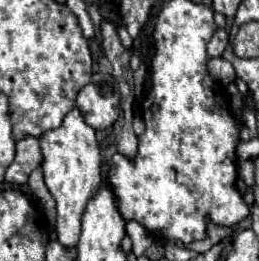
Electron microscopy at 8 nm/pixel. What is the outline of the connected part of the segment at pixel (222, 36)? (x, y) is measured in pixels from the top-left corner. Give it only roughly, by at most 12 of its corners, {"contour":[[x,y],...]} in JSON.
{"contour":[[216,29],[208,43],[208,57],[220,57],[228,47],[226,29]]}

